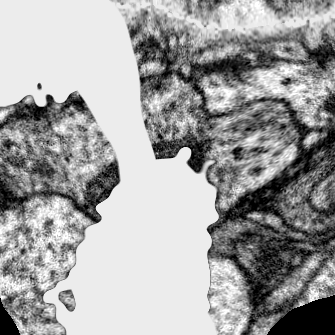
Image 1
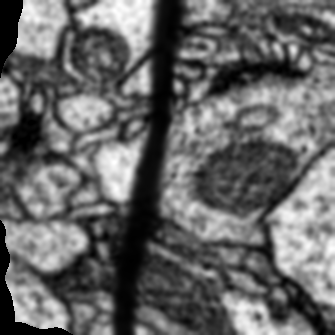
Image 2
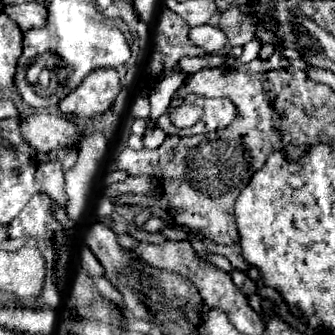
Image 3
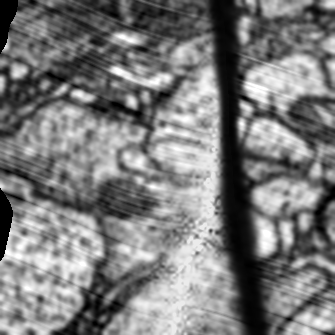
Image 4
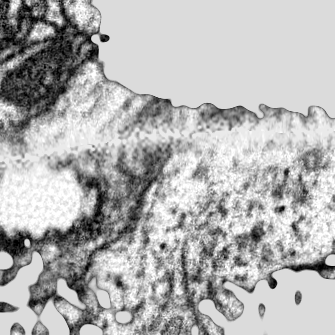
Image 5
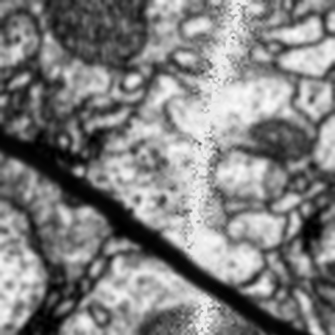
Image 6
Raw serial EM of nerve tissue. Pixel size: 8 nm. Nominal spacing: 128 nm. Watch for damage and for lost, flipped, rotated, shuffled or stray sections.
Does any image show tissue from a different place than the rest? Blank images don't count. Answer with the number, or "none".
5

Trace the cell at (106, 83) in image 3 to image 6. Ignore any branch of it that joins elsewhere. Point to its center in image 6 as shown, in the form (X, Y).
(241, 174)

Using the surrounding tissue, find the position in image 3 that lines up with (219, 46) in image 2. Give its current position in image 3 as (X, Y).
(182, 44)

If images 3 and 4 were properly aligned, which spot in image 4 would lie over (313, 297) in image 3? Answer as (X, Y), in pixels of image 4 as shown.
(37, 321)

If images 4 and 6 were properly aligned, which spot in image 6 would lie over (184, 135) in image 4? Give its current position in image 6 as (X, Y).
(114, 174)

